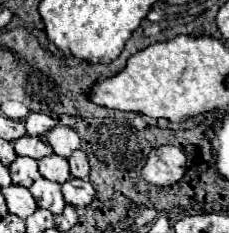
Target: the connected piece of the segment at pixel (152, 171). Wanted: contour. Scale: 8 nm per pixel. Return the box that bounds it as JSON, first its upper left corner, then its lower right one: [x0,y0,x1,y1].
[141,146,185,186]

